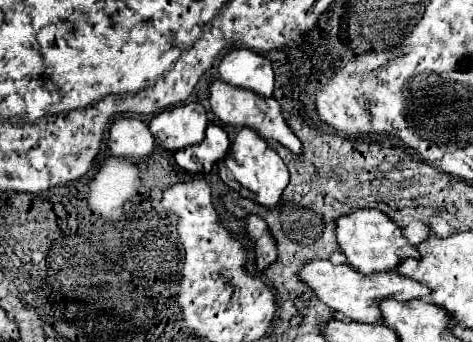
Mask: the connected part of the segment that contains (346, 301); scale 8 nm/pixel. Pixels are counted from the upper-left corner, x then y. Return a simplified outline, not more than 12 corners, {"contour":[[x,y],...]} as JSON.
{"contour":[[311,260],[297,278],[331,310],[379,322],[379,300],[427,298],[391,272]]}

